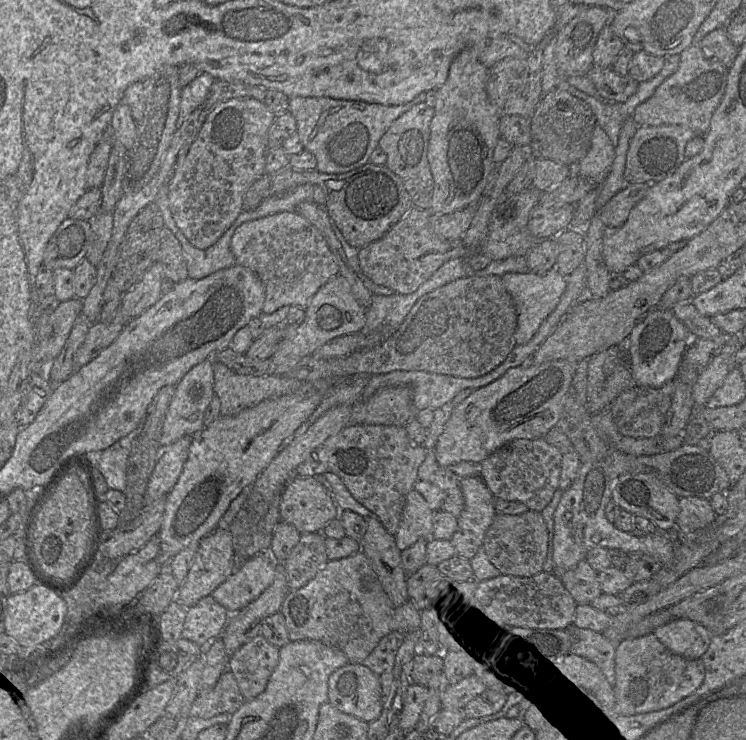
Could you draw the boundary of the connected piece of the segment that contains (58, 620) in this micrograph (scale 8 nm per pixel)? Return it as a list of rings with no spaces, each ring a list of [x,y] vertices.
[[[42,584],[30,589],[10,594],[7,600],[5,633],[24,648],[42,647],[42,644],[55,637],[65,621],[67,604],[61,594],[57,594]]]

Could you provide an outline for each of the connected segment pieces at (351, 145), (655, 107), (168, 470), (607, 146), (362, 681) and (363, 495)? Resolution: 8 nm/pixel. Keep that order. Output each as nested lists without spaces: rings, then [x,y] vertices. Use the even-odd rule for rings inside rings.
[[[422,92],[408,103],[383,105],[363,101],[339,100],[328,97],[297,97],[289,99],[288,111],[294,116],[304,150],[314,155],[316,170],[327,174],[342,174],[369,162],[372,152],[391,124],[412,106],[424,102],[426,93]],[[328,112],[322,129],[317,132],[316,125],[320,115]]]
[[[700,42],[693,43],[680,53],[677,71],[636,108],[634,120],[639,126],[678,124],[687,126],[696,133],[705,134],[725,95],[729,69],[720,61],[705,57]]]
[[[186,435],[162,448],[147,484],[145,506],[165,498],[171,491],[188,457],[191,442],[192,435]]]
[[[596,124],[592,144],[587,154],[579,160],[578,176],[600,185],[607,177],[615,158],[615,146],[607,133]]]
[[[347,663],[328,678],[328,699],[335,708],[367,723],[382,710],[379,675],[362,663]]]
[[[349,424],[327,438],[296,470],[296,476],[336,474],[350,494],[395,535],[408,493],[418,480],[417,472],[426,449],[412,446],[402,426]]]

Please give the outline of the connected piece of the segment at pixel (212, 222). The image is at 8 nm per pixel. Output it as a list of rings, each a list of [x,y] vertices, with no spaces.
[[[254,98],[223,101],[208,114],[168,185],[172,217],[194,247],[204,250],[215,244],[242,212],[245,192],[265,173],[268,130],[275,117]]]

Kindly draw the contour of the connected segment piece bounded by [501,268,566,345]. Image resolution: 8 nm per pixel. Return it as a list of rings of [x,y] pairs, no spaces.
[[[556,268],[546,273],[517,273],[510,272],[501,276],[501,282],[510,294],[516,310],[516,335],[517,345],[530,341],[538,330],[542,321],[556,307],[560,296],[565,291],[566,282]]]

